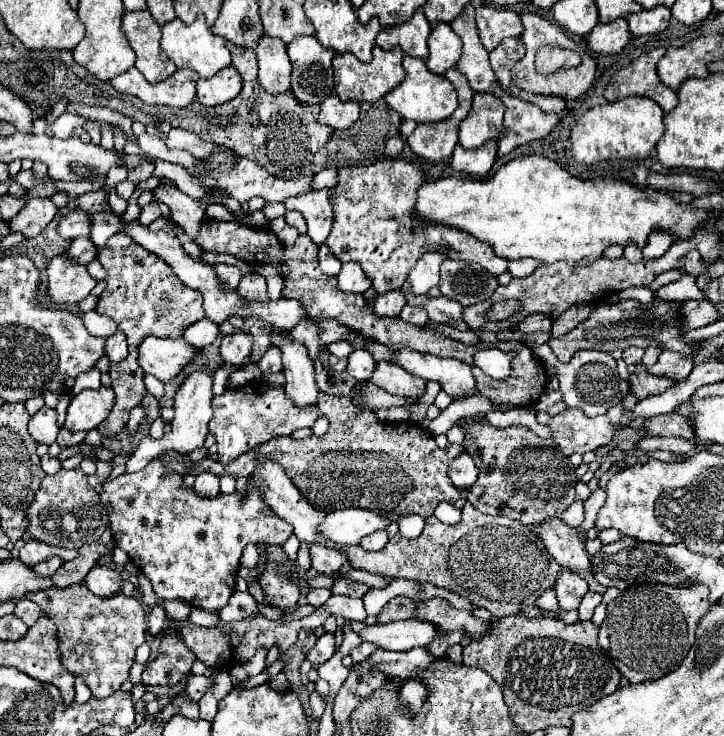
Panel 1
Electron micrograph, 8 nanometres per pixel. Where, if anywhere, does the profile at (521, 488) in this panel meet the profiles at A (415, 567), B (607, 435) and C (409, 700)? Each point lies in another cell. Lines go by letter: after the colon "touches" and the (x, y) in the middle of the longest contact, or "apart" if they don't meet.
A: touches (497, 515)
B: touches (559, 448)
C: apart

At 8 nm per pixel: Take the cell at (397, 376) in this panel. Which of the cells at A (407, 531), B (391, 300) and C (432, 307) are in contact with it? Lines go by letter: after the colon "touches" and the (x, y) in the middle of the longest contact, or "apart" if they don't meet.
A: apart
B: apart
C: apart

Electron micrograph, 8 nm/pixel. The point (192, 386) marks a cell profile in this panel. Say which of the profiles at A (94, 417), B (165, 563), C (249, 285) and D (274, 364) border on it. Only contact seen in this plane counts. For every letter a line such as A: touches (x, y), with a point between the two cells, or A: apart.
A: apart
B: touches (144, 467)
C: apart
D: apart

